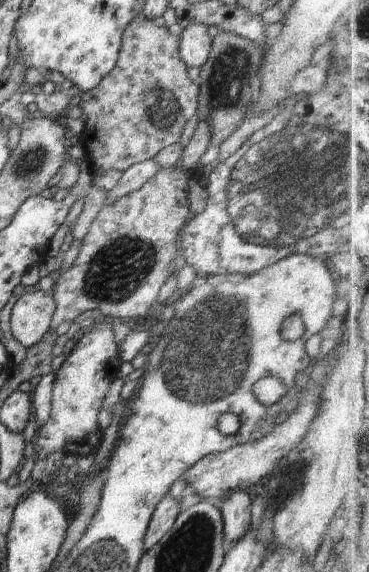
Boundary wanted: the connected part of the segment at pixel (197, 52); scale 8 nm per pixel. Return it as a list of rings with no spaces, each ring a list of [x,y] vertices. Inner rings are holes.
[[[193,23],[179,31],[179,54],[190,67],[202,66],[212,49],[212,40],[207,34],[207,25]]]

